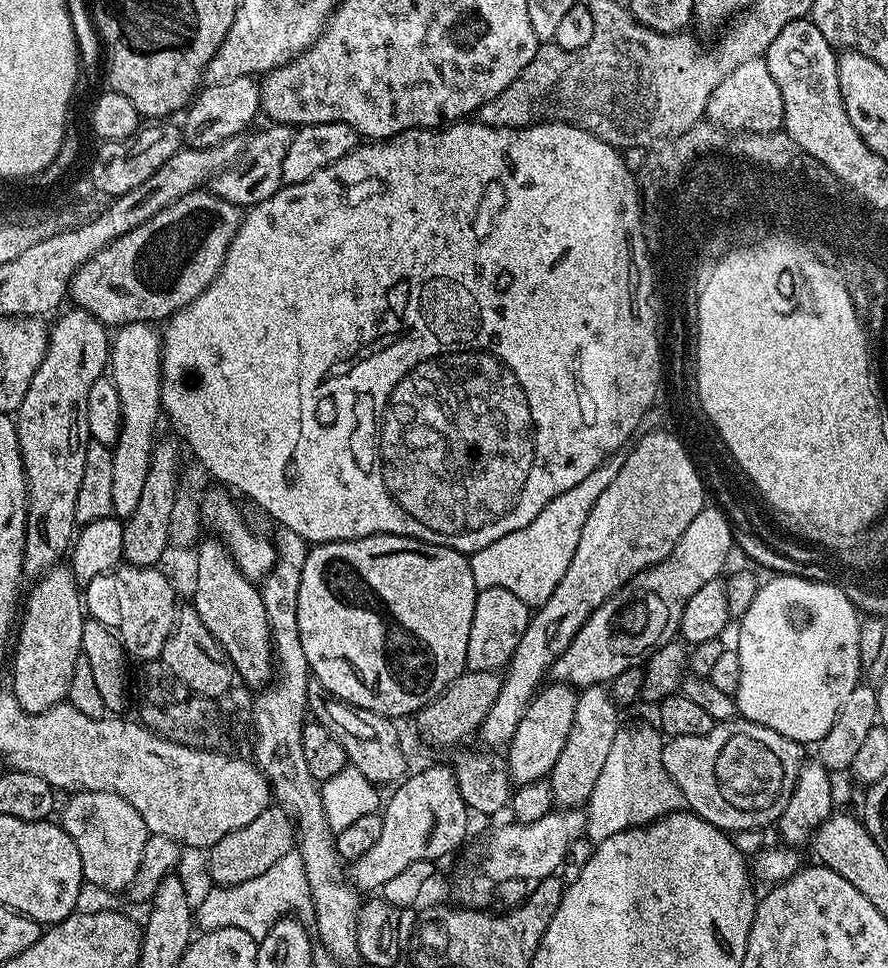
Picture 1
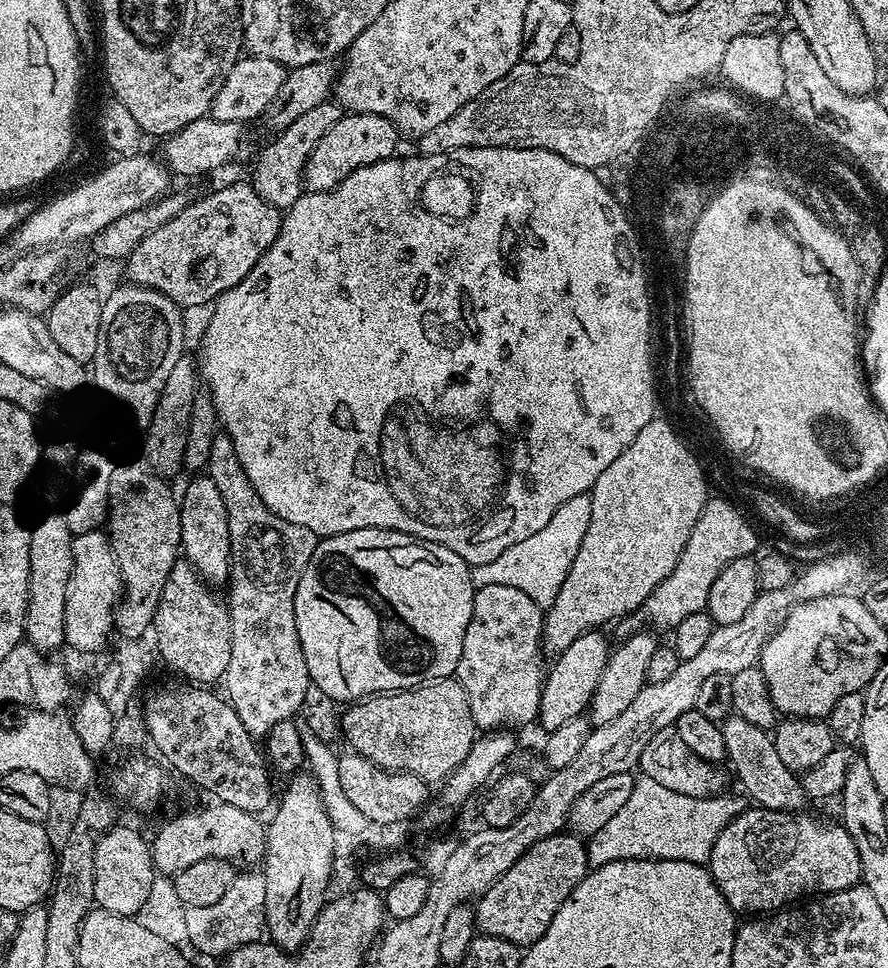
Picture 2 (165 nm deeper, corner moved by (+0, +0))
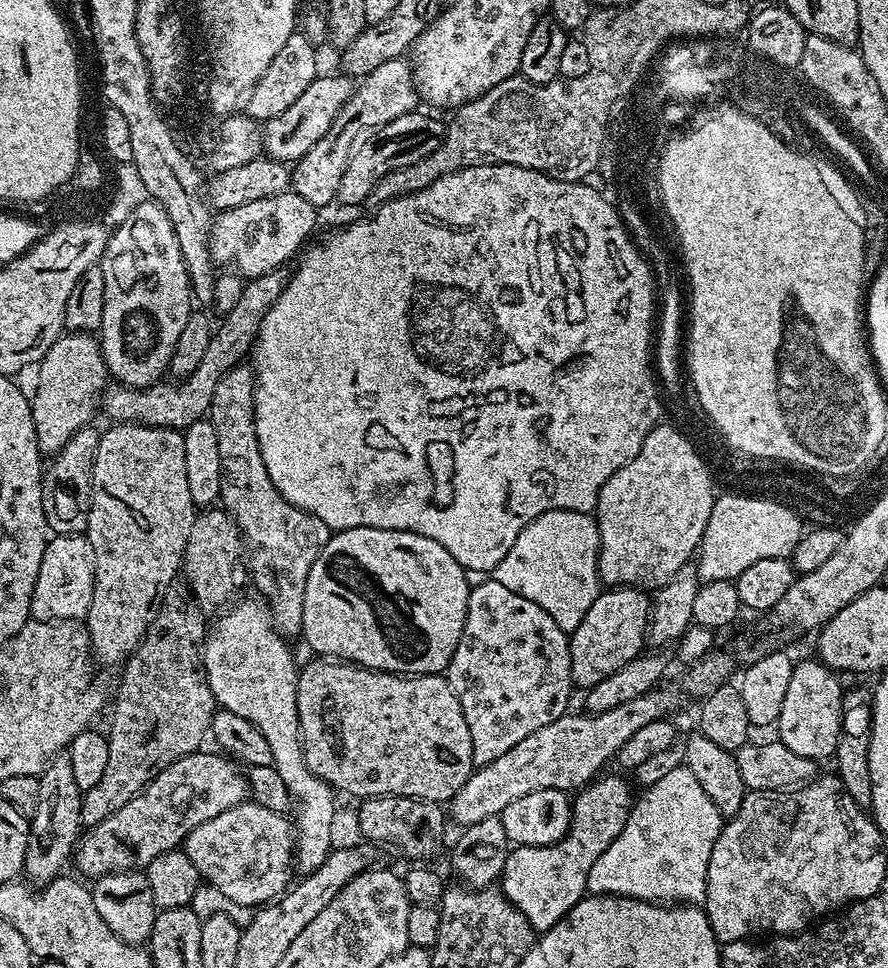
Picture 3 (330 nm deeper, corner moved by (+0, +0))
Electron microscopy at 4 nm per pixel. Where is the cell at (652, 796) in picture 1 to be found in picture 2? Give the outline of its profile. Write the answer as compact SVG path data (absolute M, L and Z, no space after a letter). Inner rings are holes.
M641 775L626 806L587 841L588 863L597 868L615 860L647 858L707 865L718 834L722 834L724 827L741 811L742 803L736 796L687 796L666 790L666 786L654 782L654 778Z

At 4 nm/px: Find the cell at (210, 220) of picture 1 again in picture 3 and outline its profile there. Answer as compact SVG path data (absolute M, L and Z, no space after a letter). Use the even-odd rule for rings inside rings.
M291 190L274 198L258 198L258 202L246 202L246 206L227 208L224 212L215 213L210 230L210 254L217 265L231 266L244 278L261 276L275 268L285 267L289 263L287 260L292 255L295 257L309 243L308 235L316 228L316 216L318 209Z

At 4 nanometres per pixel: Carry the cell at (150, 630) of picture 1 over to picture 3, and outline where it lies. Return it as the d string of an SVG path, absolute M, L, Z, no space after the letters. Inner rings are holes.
M53 535L42 554L42 566L38 566L31 619L83 621L90 610L90 598L94 598L94 554L87 535Z

